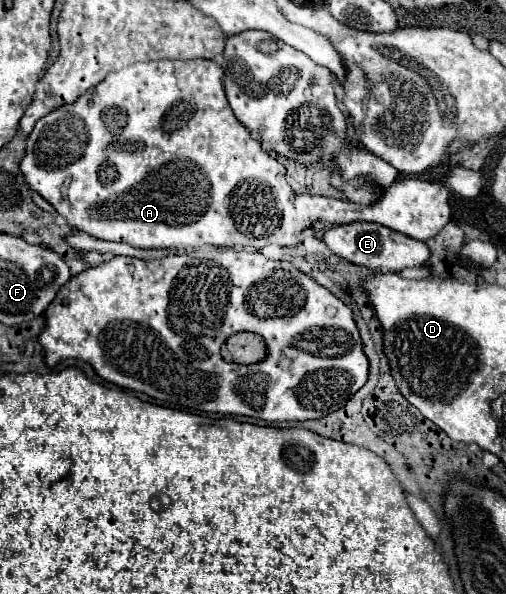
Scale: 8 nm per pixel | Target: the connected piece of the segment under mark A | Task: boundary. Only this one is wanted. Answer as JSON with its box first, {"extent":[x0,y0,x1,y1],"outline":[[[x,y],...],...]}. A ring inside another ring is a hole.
{"extent":[21,59,487,251],"outline":[[[209,59],[149,61],[109,73],[75,103],[63,105],[37,121],[27,137],[27,155],[21,161],[21,167],[23,175],[27,175],[27,185],[45,197],[57,213],[79,231],[105,241],[123,241],[141,249],[161,247],[181,251],[199,249],[201,245],[259,249],[275,243],[293,247],[321,229],[353,221],[373,221],[413,239],[427,241],[449,223],[451,193],[477,197],[487,185],[481,171],[457,165],[445,181],[399,177],[373,205],[359,205],[333,197],[295,195],[285,179],[285,167],[269,157],[261,143],[237,121],[225,97],[223,71]]]}

